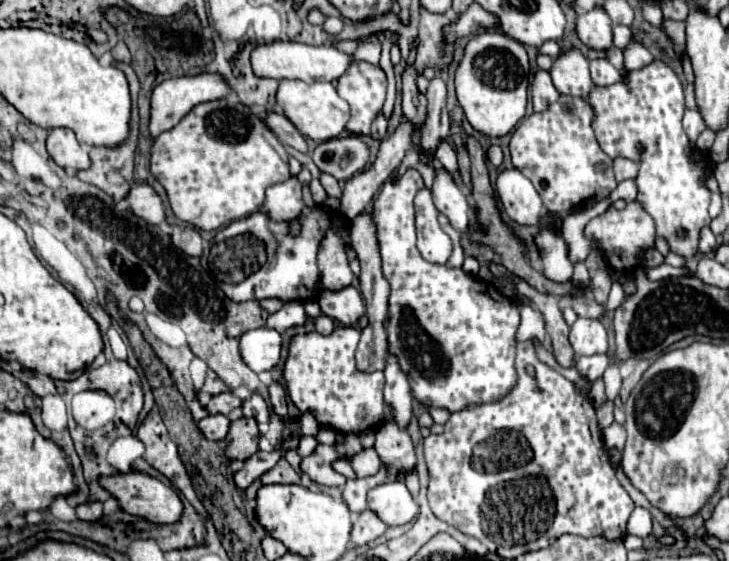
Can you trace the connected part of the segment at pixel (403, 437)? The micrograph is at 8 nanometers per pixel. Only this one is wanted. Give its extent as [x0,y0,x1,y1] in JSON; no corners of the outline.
[376,422,416,474]

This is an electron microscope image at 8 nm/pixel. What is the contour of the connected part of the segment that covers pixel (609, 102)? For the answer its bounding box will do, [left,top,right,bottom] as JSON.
[586,60,712,260]

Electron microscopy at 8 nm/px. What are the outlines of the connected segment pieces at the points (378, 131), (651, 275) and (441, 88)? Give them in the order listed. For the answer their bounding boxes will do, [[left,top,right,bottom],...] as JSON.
[[372,114,388,138],[644,264,688,282],[420,70,450,156]]

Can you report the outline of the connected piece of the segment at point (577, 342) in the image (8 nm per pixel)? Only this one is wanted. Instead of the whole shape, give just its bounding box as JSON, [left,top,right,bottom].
[570,318,608,356]

